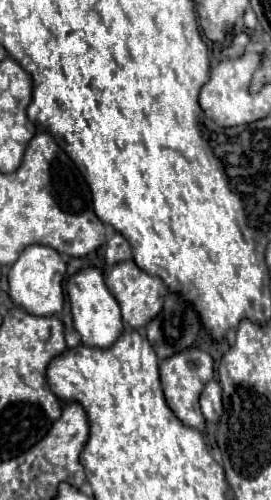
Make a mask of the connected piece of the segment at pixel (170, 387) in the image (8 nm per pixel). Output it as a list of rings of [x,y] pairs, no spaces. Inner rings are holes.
[[[191,348],[191,350],[185,350],[185,352],[179,352],[179,354],[171,356],[169,360],[163,360],[159,364],[159,370],[161,370],[161,384],[163,384],[167,406],[173,410],[173,414],[185,426],[195,428],[201,434],[205,434],[205,418],[201,416],[199,394],[201,394],[203,386],[213,378],[213,360],[211,360],[211,356],[203,350],[199,350],[199,348]]]

